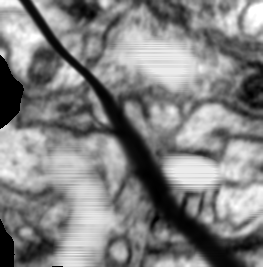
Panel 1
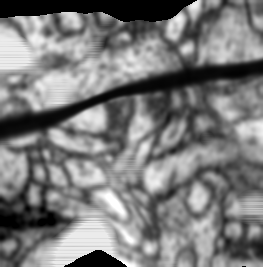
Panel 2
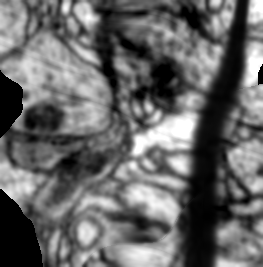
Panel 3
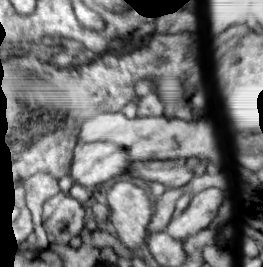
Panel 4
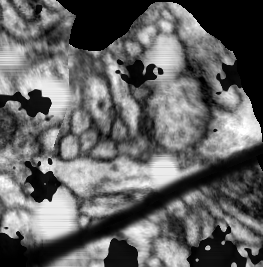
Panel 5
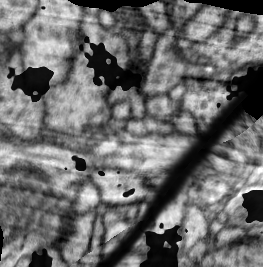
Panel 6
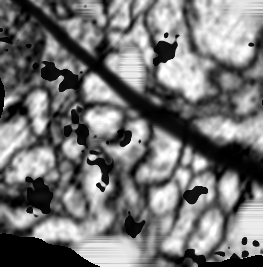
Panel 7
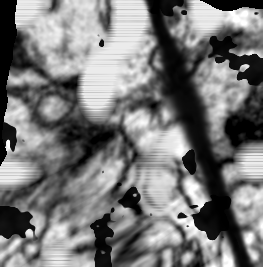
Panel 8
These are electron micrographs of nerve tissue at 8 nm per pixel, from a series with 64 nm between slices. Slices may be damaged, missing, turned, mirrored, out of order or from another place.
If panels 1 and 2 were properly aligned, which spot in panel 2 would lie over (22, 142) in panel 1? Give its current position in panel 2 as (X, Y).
(257, 131)

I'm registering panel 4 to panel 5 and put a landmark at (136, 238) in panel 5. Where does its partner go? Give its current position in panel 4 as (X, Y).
(201, 249)

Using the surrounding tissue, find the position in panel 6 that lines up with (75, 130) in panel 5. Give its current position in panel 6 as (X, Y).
(181, 107)

